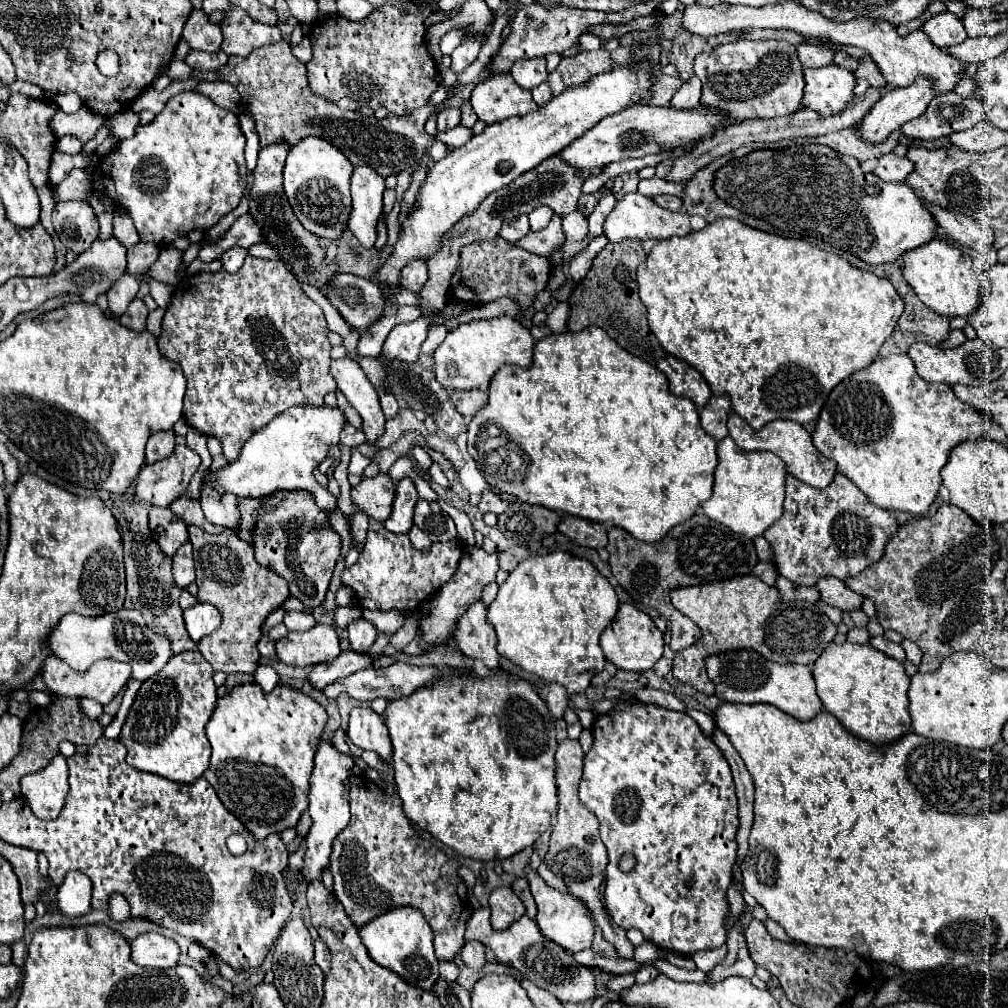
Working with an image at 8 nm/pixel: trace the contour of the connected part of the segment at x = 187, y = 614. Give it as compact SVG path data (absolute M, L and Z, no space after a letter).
M195 603L193 607L183 611L183 619L189 631L189 637L197 643L199 639L203 639L205 635L211 635L219 623L221 623L221 615L219 609L215 609L209 603Z

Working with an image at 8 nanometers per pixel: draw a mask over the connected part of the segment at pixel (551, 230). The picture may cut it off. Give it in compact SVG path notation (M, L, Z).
M555 215L551 223L541 231L529 231L521 241L515 243L515 247L523 247L529 253L549 257L557 245L565 243L565 235L561 231L561 219Z

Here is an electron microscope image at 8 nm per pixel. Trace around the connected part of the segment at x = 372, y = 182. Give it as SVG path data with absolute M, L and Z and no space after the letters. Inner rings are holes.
M355 167L351 175L353 211L349 215L347 229L359 239L365 249L375 247L375 227L383 211L385 179L371 171L371 167Z

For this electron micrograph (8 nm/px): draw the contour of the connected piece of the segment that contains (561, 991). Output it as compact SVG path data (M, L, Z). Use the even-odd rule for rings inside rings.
M487 907L473 911L473 915L466 925L464 937L467 941L477 939L477 941L489 945L501 963L513 965L519 973L523 973L523 977L533 979L537 987L549 991L561 1003L581 1005L581 1003L595 999L595 995L597 995L595 971L587 965L577 963L571 951L563 951L563 947L559 947L557 943L551 943L551 939L547 939L543 933L539 933L539 927L533 919L523 915L511 927L507 927L503 931L495 931L495 929L491 929L491 923L489 923L490 915L490 909Z

